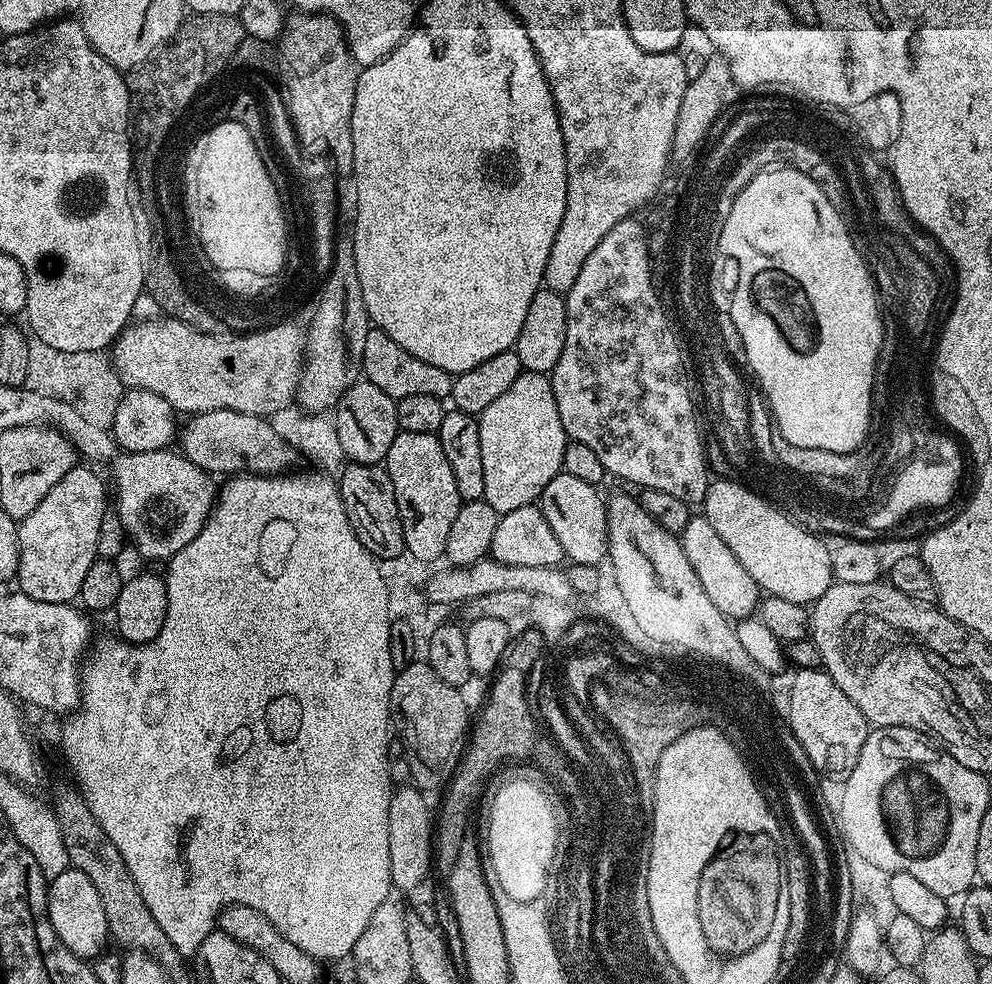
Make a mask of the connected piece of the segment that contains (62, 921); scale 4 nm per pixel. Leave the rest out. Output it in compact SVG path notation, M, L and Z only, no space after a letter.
M69 866L64 872L57 872L51 877L48 886L48 920L54 926L56 939L60 940L74 955L88 962L101 955L109 943L106 910L98 898L98 890L79 870Z

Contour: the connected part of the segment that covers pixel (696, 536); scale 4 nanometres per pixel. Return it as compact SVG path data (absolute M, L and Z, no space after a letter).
M703 514L689 515L686 522L686 530L679 533L680 545L686 550L686 558L690 558L690 566L694 566L694 574L698 574L698 582L702 582L702 590L706 590L710 602L722 610L722 614L739 622L751 617L757 611L762 599L760 587L746 574L742 562L734 558L730 546L718 538L718 530L710 526Z

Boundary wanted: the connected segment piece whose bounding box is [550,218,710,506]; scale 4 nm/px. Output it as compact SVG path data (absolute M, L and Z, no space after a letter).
M629 218L618 222L598 246L594 246L590 258L582 262L582 271L574 281L574 286L566 293L566 346L562 346L562 358L550 373L554 402L558 402L558 418L562 418L562 426L566 430L569 441L590 446L594 454L598 454L605 473L609 477L617 476L628 484L637 484L637 489L662 490L665 494L674 494L674 498L682 498L689 506L696 506L703 501L710 483L710 469L706 463L706 440L702 435L702 424L698 419L694 402L690 402L690 391L687 382L680 373L680 356L676 356L676 343L672 340L672 332L668 332L668 324L664 324L664 316L660 316L660 308L656 308L656 296L652 296L652 288L648 285L648 264L644 264L644 253L649 250L650 241L644 233L642 225L636 218Z

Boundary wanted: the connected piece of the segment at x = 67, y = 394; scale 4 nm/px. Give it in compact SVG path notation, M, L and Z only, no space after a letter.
M32 338L27 348L27 372L23 387L36 394L58 398L74 407L78 414L102 427L109 427L114 418L124 387L112 365L111 357L98 351L64 351L49 346L46 342Z

